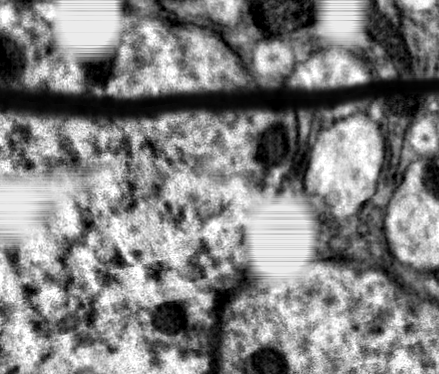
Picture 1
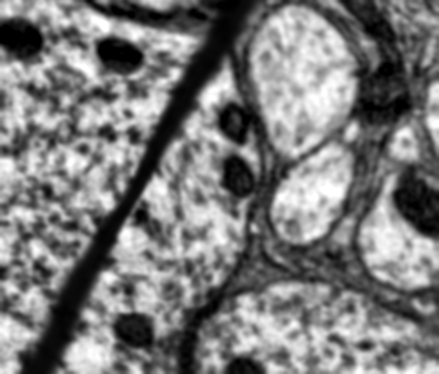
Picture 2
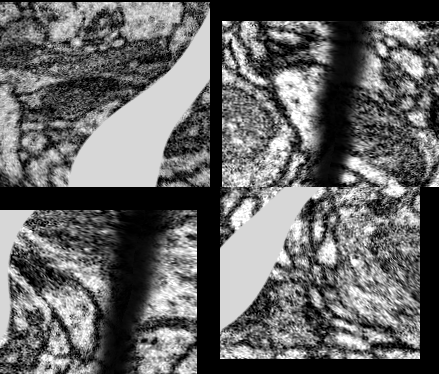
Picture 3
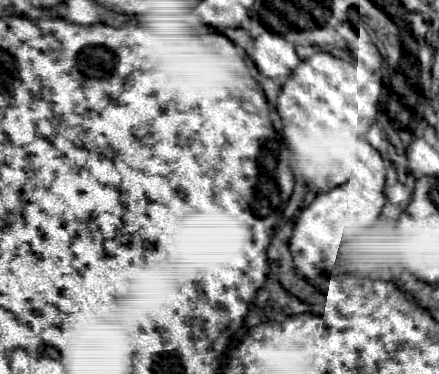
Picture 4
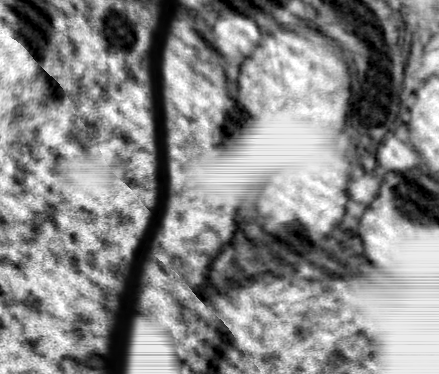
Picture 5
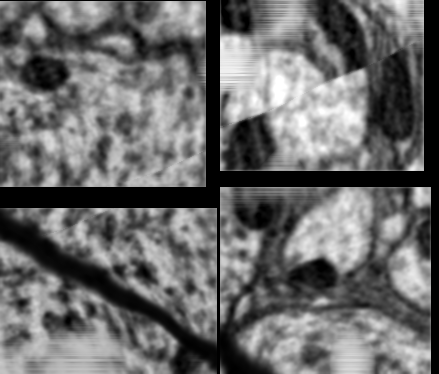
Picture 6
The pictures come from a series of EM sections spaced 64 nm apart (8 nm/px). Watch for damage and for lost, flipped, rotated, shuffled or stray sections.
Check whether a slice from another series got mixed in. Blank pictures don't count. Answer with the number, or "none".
3

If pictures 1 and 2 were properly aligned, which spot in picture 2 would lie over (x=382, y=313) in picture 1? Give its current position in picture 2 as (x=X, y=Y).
(x=368, y=328)

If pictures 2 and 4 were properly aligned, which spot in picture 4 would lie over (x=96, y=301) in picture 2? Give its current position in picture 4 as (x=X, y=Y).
(x=134, y=343)

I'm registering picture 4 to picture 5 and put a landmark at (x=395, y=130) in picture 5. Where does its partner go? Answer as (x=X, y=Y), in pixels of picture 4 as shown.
(x=421, y=134)

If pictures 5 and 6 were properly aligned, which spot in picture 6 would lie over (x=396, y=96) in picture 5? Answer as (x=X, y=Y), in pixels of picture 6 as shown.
(x=416, y=97)

